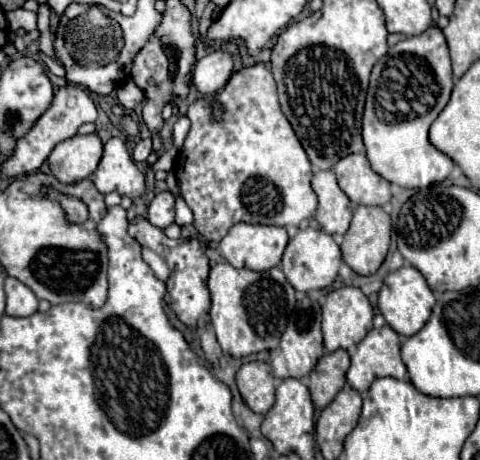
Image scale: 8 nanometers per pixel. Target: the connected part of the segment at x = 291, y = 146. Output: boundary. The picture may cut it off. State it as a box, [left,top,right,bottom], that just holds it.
[175,65,317,241]

